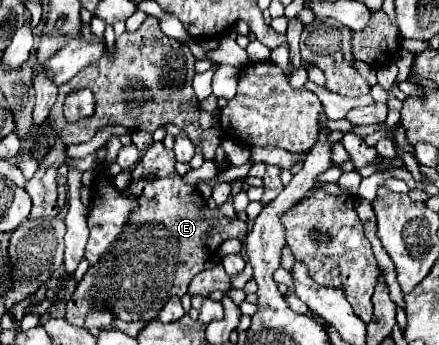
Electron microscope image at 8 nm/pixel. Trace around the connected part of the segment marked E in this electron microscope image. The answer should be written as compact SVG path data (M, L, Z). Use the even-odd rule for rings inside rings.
M154 142L132 170L128 194L138 196L138 210L132 212L132 224L122 234L116 248L86 272L70 302L66 320L84 328L84 316L96 304L124 322L150 322L158 316L170 296L184 296L190 280L204 270L204 262L228 238L244 240L246 222L236 218L228 198L220 210L210 210L194 186L188 186L174 172L174 152Z

